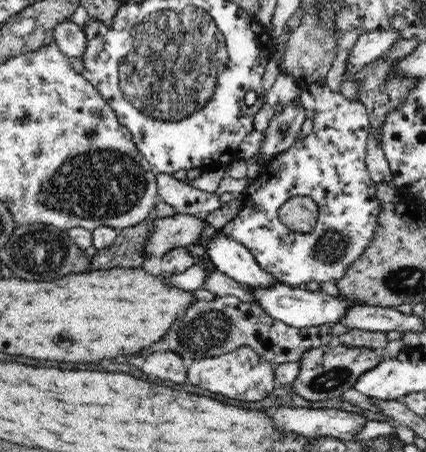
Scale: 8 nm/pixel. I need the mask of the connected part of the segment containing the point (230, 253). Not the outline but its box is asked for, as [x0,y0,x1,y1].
[206,229,279,286]

